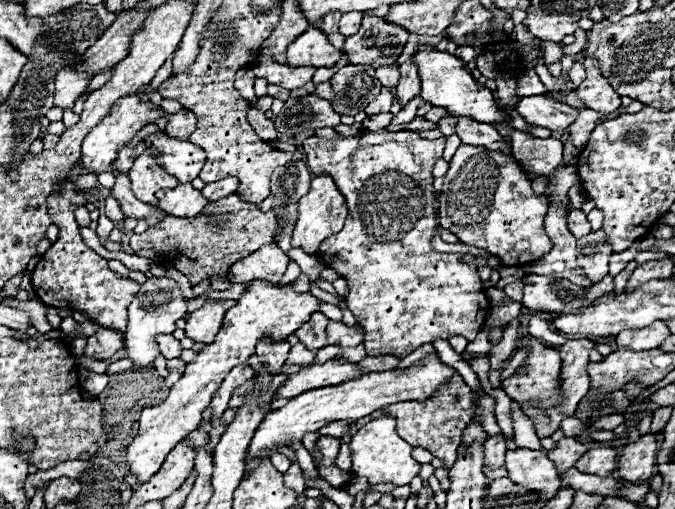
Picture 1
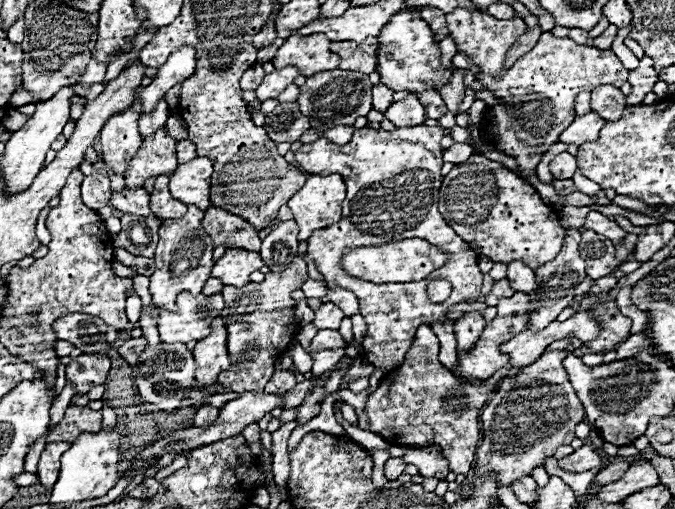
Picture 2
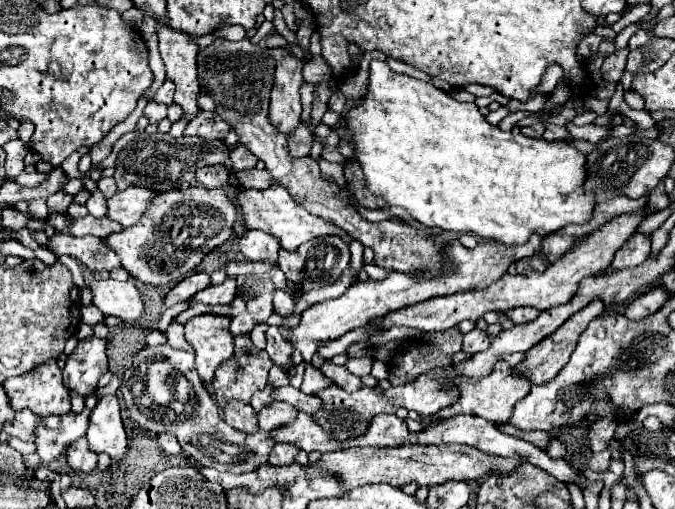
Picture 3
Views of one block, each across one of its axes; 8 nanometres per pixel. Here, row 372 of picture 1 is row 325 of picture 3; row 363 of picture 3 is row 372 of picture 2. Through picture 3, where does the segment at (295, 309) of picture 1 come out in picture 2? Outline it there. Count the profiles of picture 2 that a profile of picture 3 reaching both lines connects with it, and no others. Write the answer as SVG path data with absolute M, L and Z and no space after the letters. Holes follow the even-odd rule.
M218 316L212 324L212 334L204 340L198 340L196 348L192 350L194 362L196 362L196 382L198 388L210 390L218 384L220 372L230 370L232 358L228 354L228 330L224 320Z

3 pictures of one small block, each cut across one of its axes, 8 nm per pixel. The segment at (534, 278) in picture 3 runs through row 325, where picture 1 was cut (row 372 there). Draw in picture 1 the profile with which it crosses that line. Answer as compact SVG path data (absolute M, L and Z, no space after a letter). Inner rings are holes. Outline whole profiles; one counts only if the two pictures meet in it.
M428 354L424 360L412 364L406 370L386 370L386 372L370 372L360 378L342 382L338 386L324 386L324 388L314 388L310 392L304 392L296 398L292 398L286 406L278 410L270 410L264 414L262 424L254 432L254 438L248 446L246 452L246 466L254 460L268 460L270 452L278 452L278 446L288 446L294 440L302 440L304 434L308 432L318 432L322 426L338 420L348 420L356 422L384 406L396 404L396 402L406 402L406 400L428 400L434 396L434 392L446 384L456 374L456 370L444 362L436 354Z

